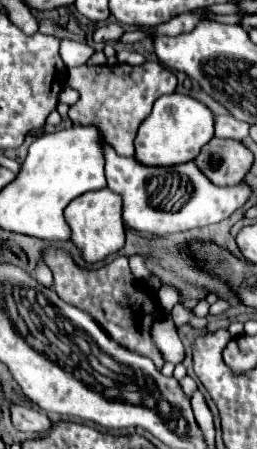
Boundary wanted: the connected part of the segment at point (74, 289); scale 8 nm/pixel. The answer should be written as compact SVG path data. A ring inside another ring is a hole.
M50 248L46 250L44 260L54 274L54 290L64 302L78 306L80 310L88 310L88 314L102 326L102 330L106 330L106 334L110 334L110 338L114 338L120 346L126 346L126 350L136 350L136 354L154 360L154 364L162 368L164 360L150 340L150 326L160 318L160 312L154 298L146 294L132 278L128 258L118 256L114 262L98 270L84 270L78 268L66 252Z

